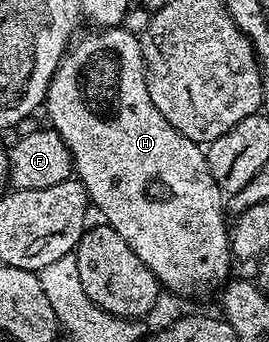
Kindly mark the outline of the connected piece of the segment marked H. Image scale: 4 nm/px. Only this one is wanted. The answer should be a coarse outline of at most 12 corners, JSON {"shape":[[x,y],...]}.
{"shape":[[83,33],[46,93],[105,225],[174,294],[232,274],[205,149],[139,35]]}

